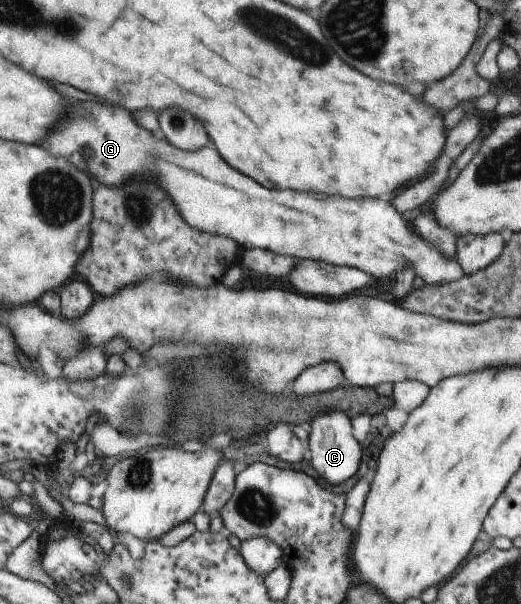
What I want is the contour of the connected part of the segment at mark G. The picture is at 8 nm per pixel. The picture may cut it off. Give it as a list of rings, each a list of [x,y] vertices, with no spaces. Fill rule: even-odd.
[[[83,103],[79,109],[71,111],[71,117],[65,123],[61,123],[53,131],[53,137],[49,135],[41,147],[53,151],[55,155],[67,157],[79,169],[89,171],[93,177],[99,179],[101,187],[121,187],[123,181],[135,179],[135,175],[153,175],[159,181],[159,187],[163,187],[163,191],[171,197],[171,203],[175,203],[179,215],[190,223],[195,231],[227,237],[240,246],[261,247],[283,255],[295,255],[301,259],[349,265],[365,273],[371,273],[377,279],[389,279],[409,265],[413,267],[415,276],[421,277],[429,286],[440,287],[465,275],[456,259],[445,257],[438,247],[425,241],[420,233],[415,233],[409,223],[410,217],[401,215],[387,201],[375,201],[369,197],[345,199],[331,195],[307,195],[297,191],[269,191],[253,179],[239,175],[239,171],[231,169],[215,151],[215,147],[203,147],[195,153],[171,147],[171,143],[159,141],[149,131],[135,125],[129,113],[121,107]]]

